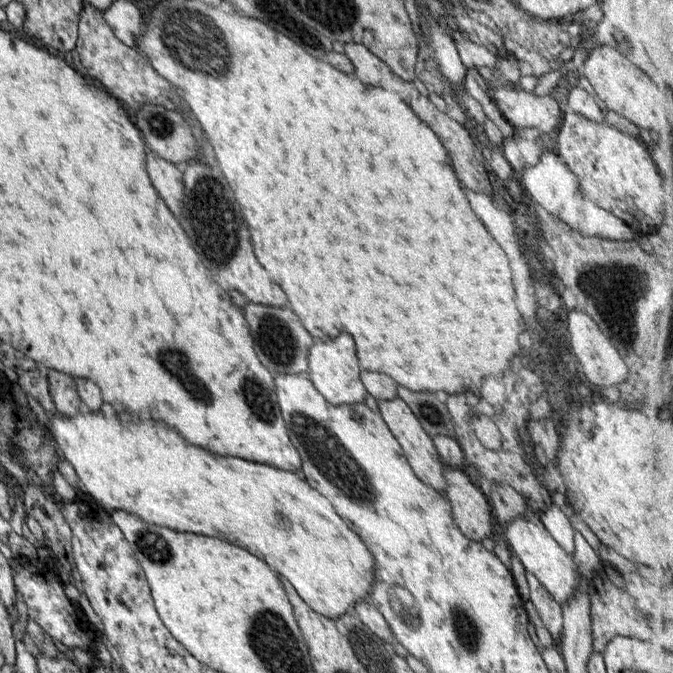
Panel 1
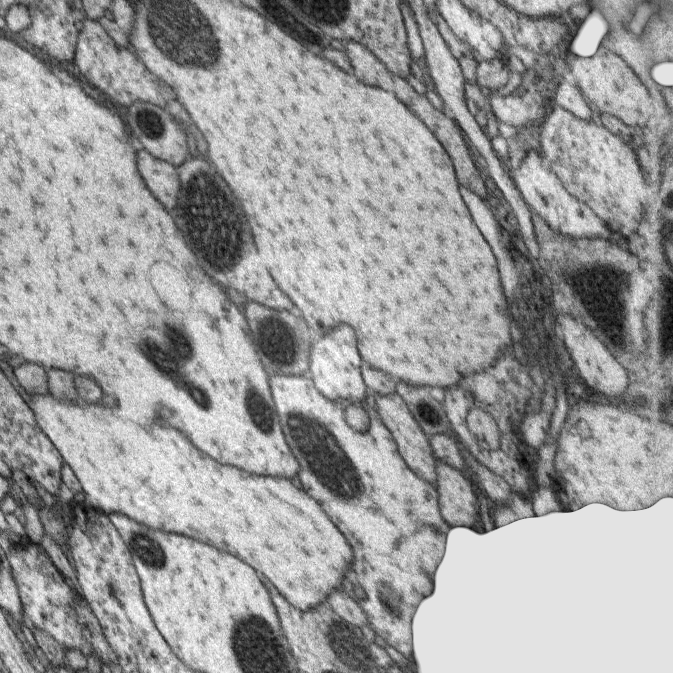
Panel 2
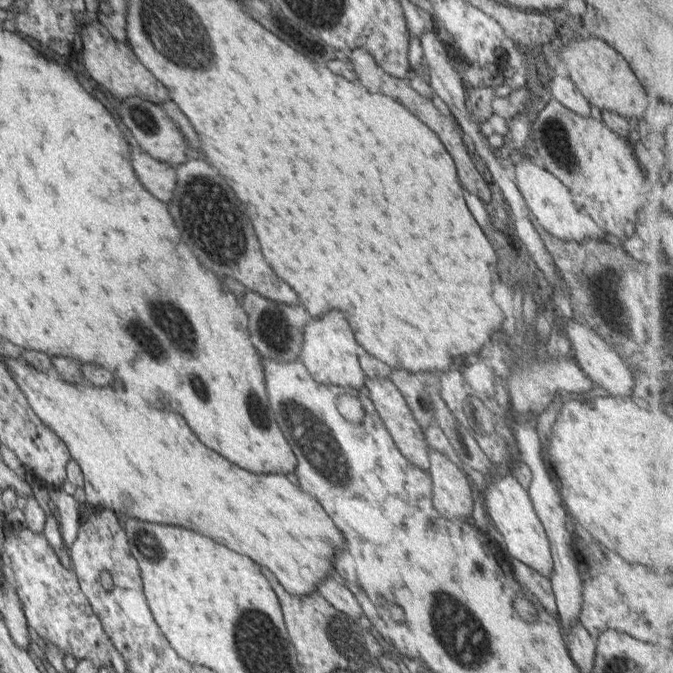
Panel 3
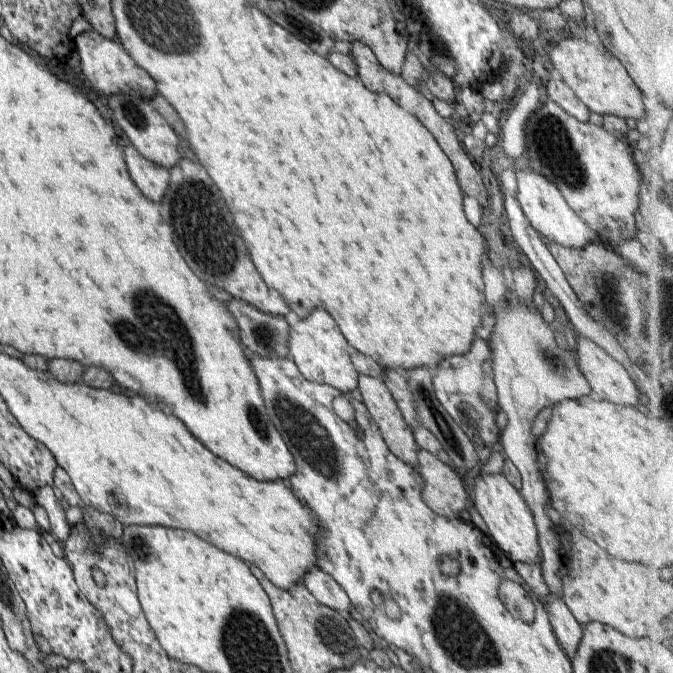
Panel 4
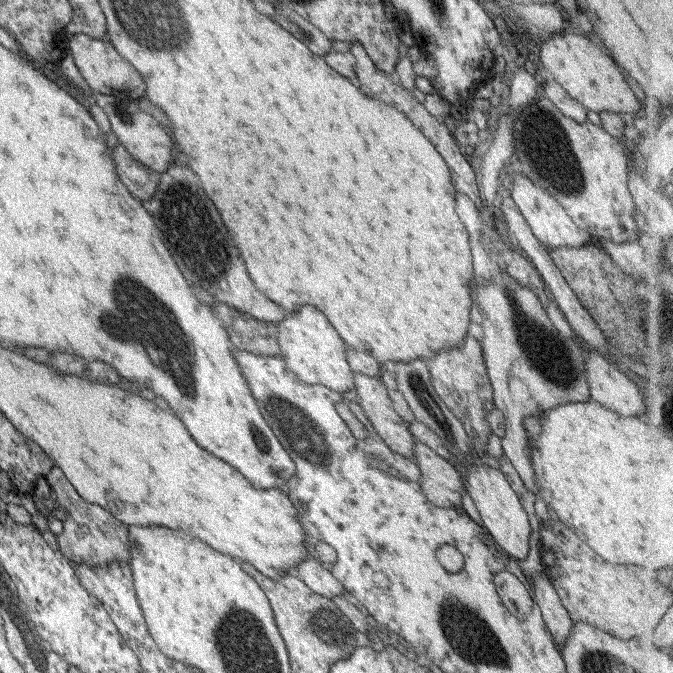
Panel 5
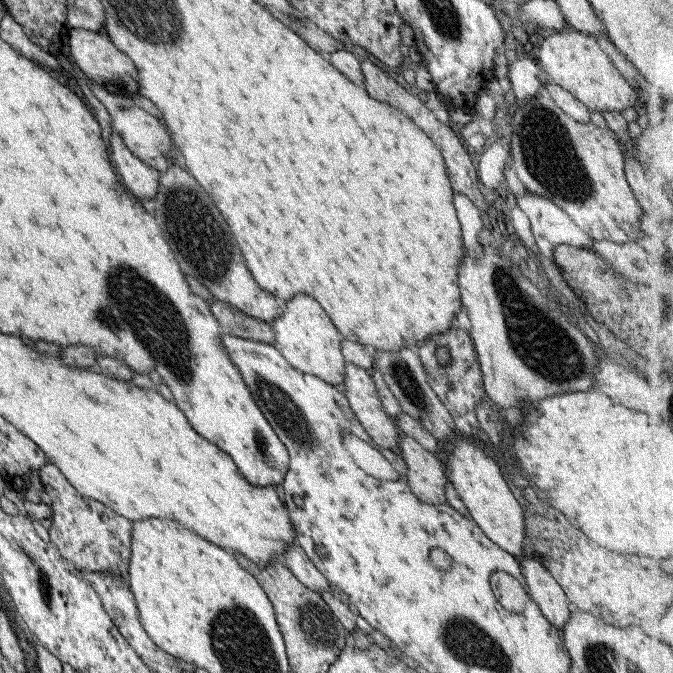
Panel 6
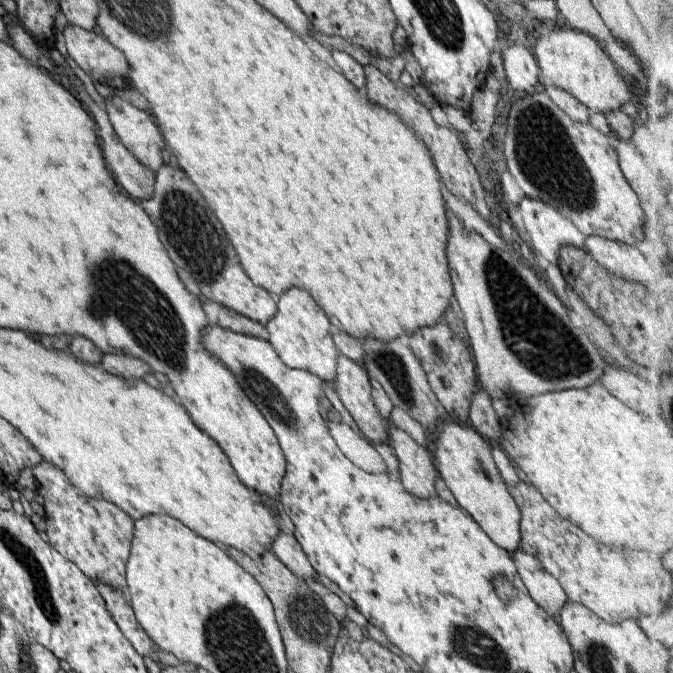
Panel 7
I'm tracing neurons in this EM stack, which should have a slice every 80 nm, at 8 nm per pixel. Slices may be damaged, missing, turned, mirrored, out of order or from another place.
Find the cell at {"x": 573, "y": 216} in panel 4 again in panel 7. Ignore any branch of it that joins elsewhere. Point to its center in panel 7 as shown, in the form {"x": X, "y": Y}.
{"x": 550, "y": 231}

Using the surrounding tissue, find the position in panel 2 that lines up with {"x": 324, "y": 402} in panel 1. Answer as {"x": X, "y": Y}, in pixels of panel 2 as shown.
{"x": 329, "y": 408}

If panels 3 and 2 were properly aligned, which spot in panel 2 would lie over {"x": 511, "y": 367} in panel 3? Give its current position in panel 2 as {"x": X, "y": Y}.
{"x": 510, "y": 373}

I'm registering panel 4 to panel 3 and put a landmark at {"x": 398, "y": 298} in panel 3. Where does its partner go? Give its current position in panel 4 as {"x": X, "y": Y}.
{"x": 395, "y": 304}

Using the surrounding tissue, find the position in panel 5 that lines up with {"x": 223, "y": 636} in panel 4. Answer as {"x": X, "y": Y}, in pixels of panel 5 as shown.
{"x": 222, "y": 638}

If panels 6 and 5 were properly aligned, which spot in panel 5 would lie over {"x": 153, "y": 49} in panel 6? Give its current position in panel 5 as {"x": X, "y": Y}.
{"x": 150, "y": 51}

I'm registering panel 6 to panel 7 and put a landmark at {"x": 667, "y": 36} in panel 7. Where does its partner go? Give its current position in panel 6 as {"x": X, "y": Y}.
{"x": 667, "y": 36}

